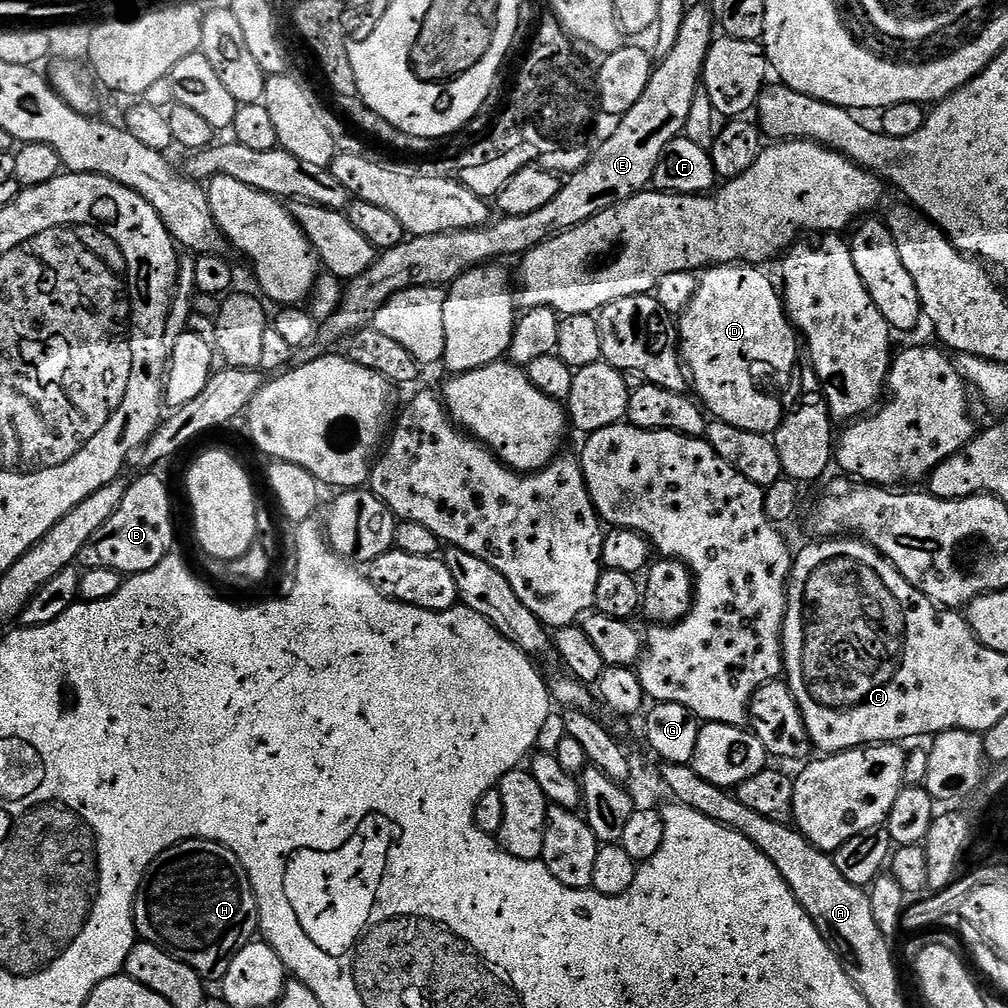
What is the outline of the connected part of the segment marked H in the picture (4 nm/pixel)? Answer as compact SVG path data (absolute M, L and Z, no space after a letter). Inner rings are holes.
M183 840L181 844L175 844L174 847L165 850L146 870L144 881L140 883L140 889L136 891L136 905L132 908L132 919L136 922L136 931L141 941L158 946L178 962L186 962L186 966L190 966L195 972L199 972L200 977L206 982L212 982L212 980L220 982L223 981L226 970L230 970L230 962L234 962L234 958L238 958L238 954L242 954L244 947L257 939L260 911L258 910L256 895L250 886L248 871L242 866L242 862L238 862L238 854L234 854L234 850L209 840Z

